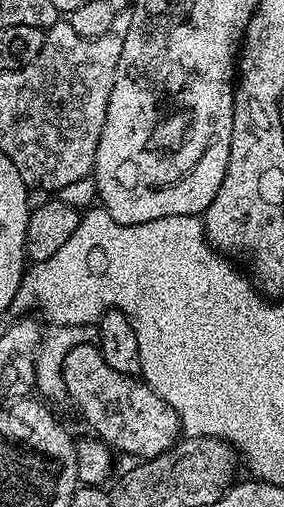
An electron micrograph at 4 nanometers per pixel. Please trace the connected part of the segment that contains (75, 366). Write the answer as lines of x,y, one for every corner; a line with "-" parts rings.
79,344
71,348
62,376
71,405
80,409
81,416
92,429
89,431
101,442
107,442
113,451
133,454
136,460
153,458
176,445
181,437
180,421
174,408
170,408
170,404
166,404
166,400
139,377
114,372
114,368
106,364
99,345

